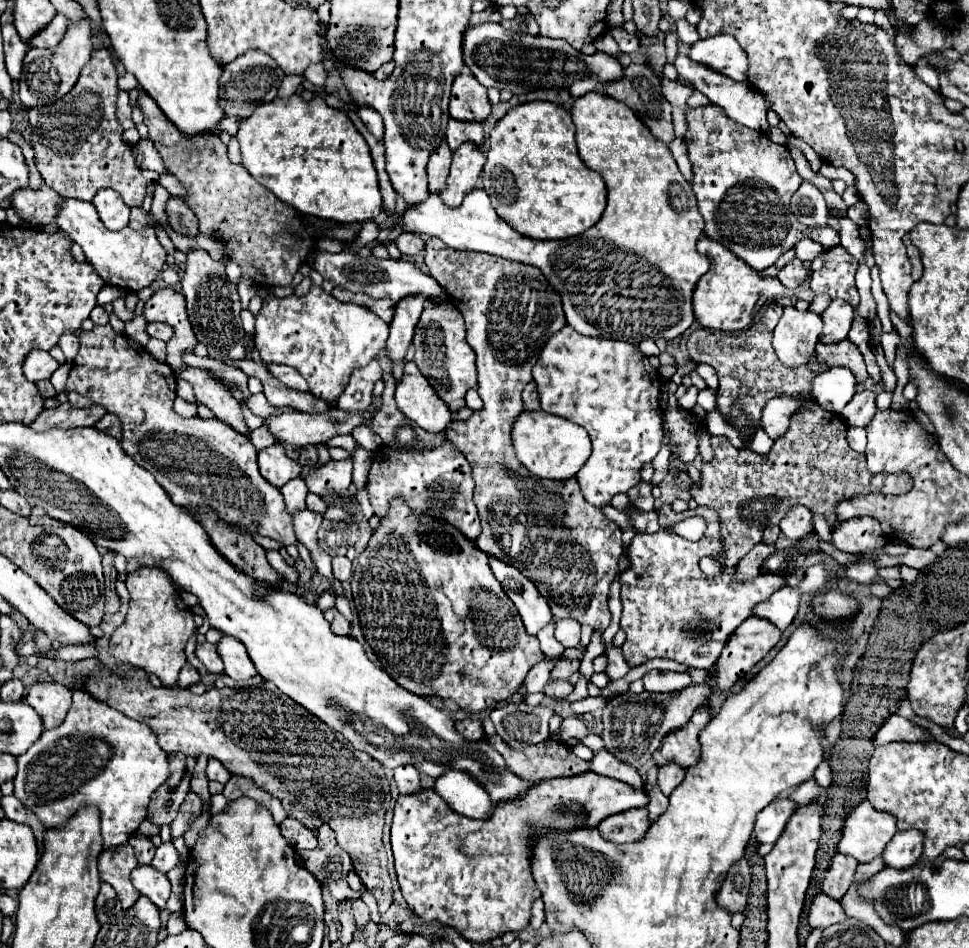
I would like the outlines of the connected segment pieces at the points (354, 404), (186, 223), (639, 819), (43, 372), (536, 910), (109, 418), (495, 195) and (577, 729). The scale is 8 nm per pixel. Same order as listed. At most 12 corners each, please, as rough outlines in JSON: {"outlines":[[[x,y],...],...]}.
{"outlines":[[[378,360],[356,368],[338,408],[368,408],[374,382],[382,378]],[[170,198],[170,226],[190,238],[198,232],[198,218],[182,198]],[[646,808],[620,812],[598,824],[614,844],[642,840]],[[32,350],[24,362],[30,382],[46,380],[62,364],[44,350]],[[542,900],[532,904],[530,926],[534,930],[544,922],[544,904]],[[106,414],[94,428],[122,438],[118,416]],[[514,106],[482,170],[528,238],[582,234],[606,208],[570,112]],[[566,718],[556,734],[562,742],[584,738],[590,728],[578,718]]]}

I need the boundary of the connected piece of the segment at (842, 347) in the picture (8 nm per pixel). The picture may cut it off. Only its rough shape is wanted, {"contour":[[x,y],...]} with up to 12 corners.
{"contour":[[848,340],[818,344],[826,368],[850,368],[858,384],[868,378],[860,350]]}

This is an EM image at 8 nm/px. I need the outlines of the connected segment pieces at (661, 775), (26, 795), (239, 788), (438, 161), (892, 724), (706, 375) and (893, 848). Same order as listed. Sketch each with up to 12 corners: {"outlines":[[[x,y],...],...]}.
{"outlines":[[[666,764],[658,770],[658,786],[670,792],[682,782],[684,768]],[[82,690],[18,756],[46,828],[102,812],[128,842],[170,776],[150,728]],[[234,774],[222,794],[228,800],[242,796],[272,812],[276,824],[288,818],[274,796],[250,778]],[[446,142],[428,162],[430,192],[446,188],[452,150]],[[892,714],[874,734],[874,744],[920,742],[930,736]],[[698,364],[696,372],[708,388],[718,388],[718,376],[708,364]],[[898,832],[880,856],[896,870],[914,866],[922,856],[924,834]]]}

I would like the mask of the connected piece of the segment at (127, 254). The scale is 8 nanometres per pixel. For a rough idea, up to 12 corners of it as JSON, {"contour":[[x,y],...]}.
{"contour":[[90,202],[56,222],[104,282],[150,286],[166,264],[154,228],[106,230]]}

